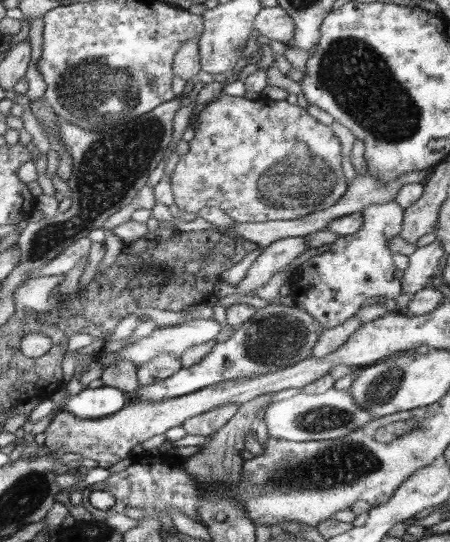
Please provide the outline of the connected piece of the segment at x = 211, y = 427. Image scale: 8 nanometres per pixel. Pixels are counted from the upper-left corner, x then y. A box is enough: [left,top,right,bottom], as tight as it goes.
[181,403,239,436]

